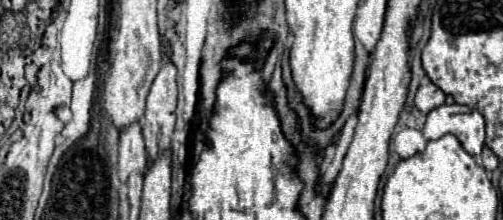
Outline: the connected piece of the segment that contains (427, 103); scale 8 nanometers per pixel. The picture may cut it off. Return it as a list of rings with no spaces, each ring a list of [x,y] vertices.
[[[433,83],[421,85],[417,95],[415,95],[415,105],[423,113],[429,113],[429,111],[433,111],[435,107],[439,107],[443,103],[445,103],[445,93],[439,87],[435,87]]]

